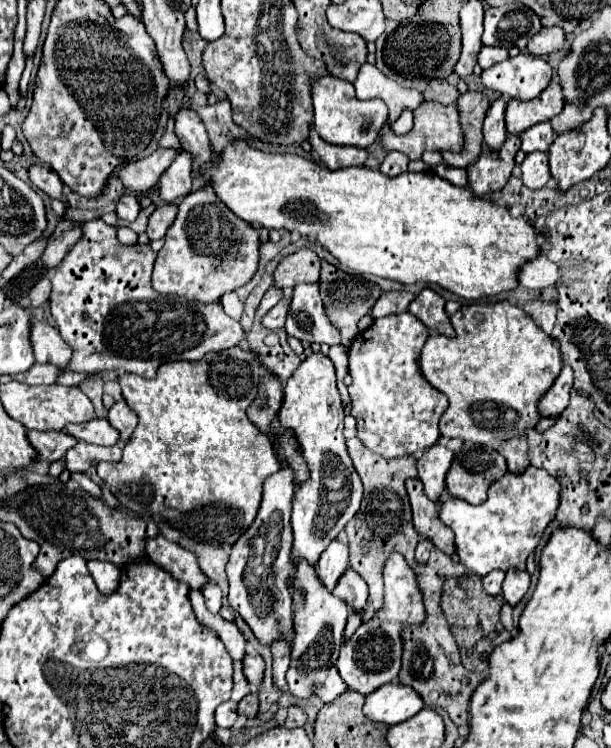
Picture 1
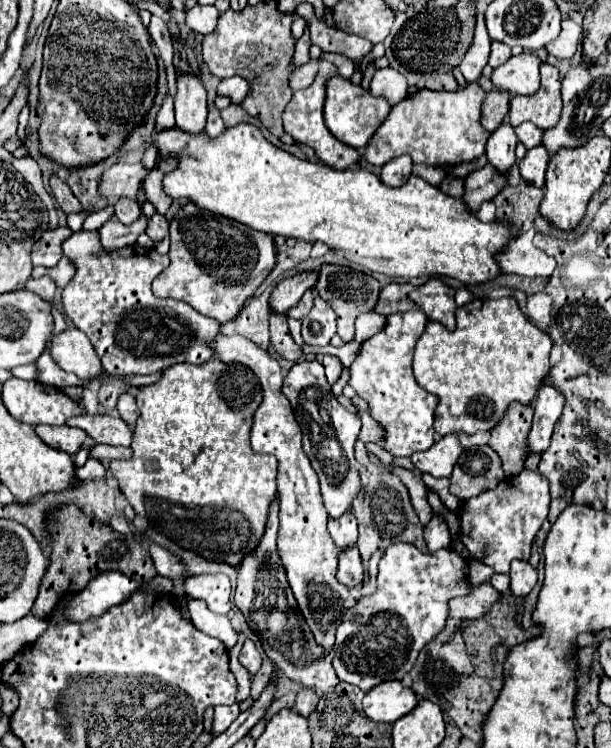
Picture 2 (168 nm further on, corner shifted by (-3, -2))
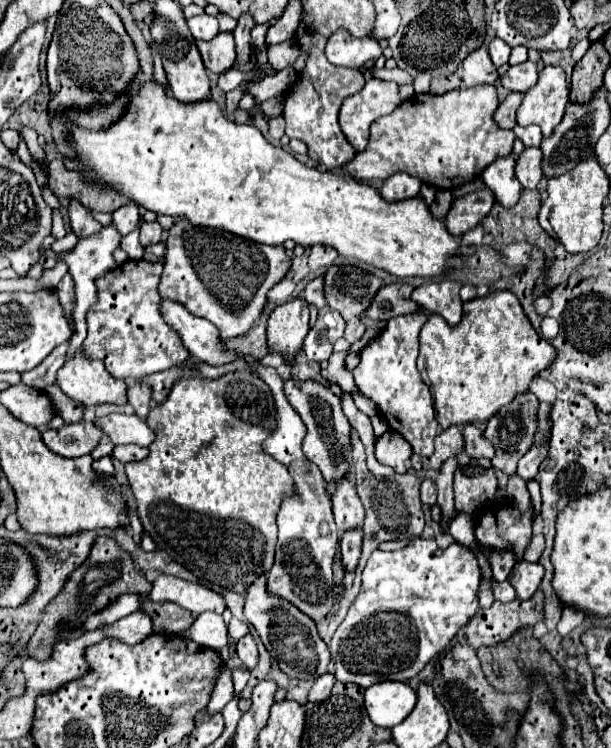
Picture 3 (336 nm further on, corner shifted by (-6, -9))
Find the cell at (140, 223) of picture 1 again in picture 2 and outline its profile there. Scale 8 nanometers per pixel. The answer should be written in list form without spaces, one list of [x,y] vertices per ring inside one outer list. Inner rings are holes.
[[[59,227],[55,231],[47,231],[43,233],[43,237],[33,245],[31,251],[31,259],[33,265],[43,265],[43,267],[55,267],[57,261],[61,259],[63,251],[61,251],[61,243],[65,239],[65,235],[69,233],[69,227]]]

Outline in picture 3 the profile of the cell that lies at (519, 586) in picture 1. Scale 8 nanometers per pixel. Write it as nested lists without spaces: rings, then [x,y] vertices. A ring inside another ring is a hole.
[[[524,560],[520,564],[514,564],[508,582],[516,588],[520,600],[528,600],[538,590],[542,574],[544,574],[542,564],[530,564]]]

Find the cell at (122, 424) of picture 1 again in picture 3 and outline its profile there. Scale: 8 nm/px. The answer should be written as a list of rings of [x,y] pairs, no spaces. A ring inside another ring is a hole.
[[[136,382],[128,388],[128,404],[132,406],[134,414],[138,414],[142,420],[146,418],[150,410],[150,388],[142,382]]]

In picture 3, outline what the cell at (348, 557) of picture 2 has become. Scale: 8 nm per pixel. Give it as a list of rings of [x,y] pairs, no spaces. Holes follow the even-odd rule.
[[[354,528],[342,534],[340,540],[340,560],[344,572],[354,572],[362,554],[362,528]]]

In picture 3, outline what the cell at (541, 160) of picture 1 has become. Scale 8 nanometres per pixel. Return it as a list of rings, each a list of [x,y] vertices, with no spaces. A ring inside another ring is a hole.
[[[526,148],[516,160],[516,178],[528,190],[538,190],[540,180],[544,178],[542,172],[542,150],[540,148]]]

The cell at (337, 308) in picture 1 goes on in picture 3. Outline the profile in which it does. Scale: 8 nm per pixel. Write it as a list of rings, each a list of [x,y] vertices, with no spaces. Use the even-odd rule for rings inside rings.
[[[330,266],[326,276],[324,276],[324,296],[330,308],[336,308],[342,318],[346,320],[346,330],[344,330],[344,338],[348,342],[356,342],[366,326],[362,322],[362,314],[366,312],[366,308],[370,306],[370,300],[374,298],[374,294],[382,288],[382,280],[376,278],[370,272],[364,272],[362,268],[356,266]]]

